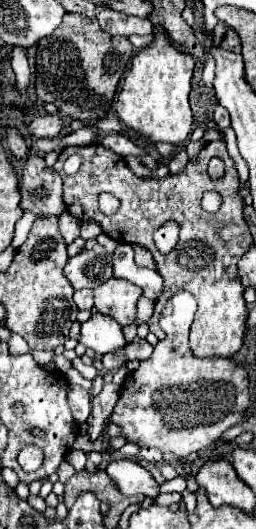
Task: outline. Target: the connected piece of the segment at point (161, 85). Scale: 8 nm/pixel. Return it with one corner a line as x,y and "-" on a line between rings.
162,26
154,28
154,40
142,48
134,58
130,72
124,78
122,92
118,96
118,118
148,142
170,142
180,146
192,132
192,110
188,104
190,78
194,72
194,58
180,52
166,36

